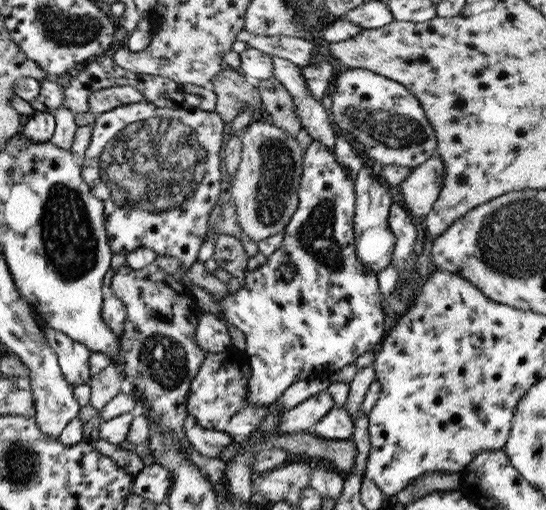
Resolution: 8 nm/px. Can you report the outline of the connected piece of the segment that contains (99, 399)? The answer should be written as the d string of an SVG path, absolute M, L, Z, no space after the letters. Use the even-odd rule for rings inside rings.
M110 363L99 373L90 376L88 381L90 387L88 404L95 410L101 410L110 399L113 399L119 393L122 380L122 373L113 363Z

